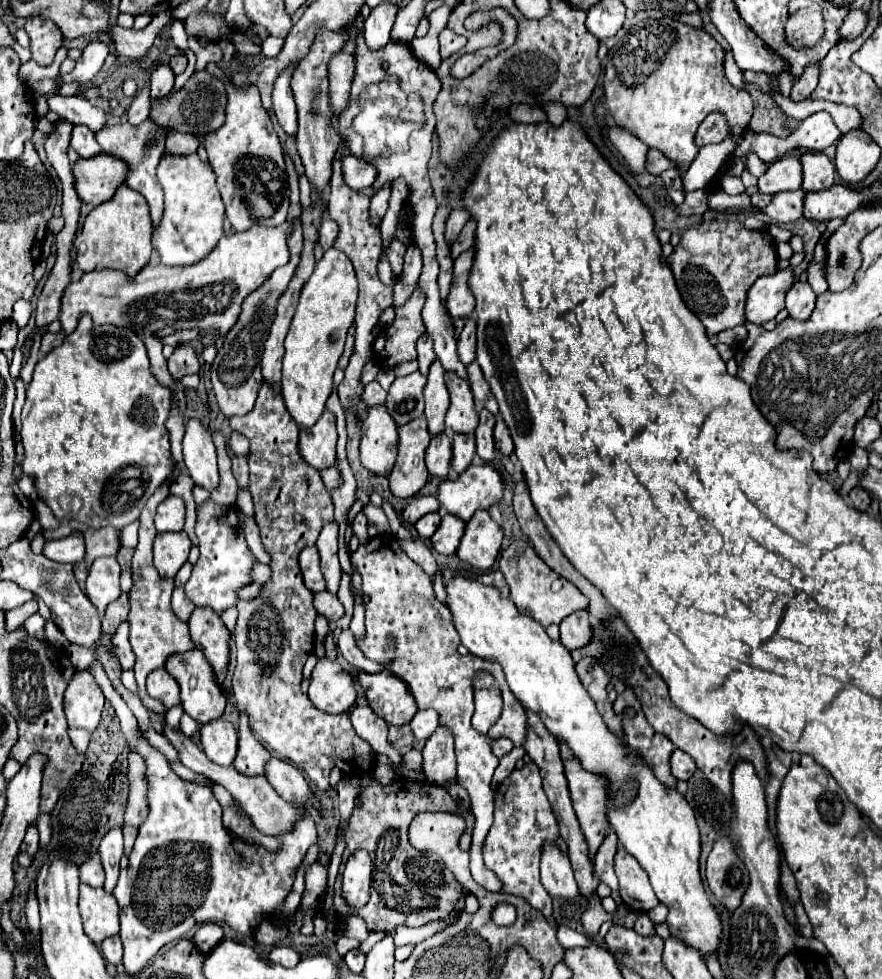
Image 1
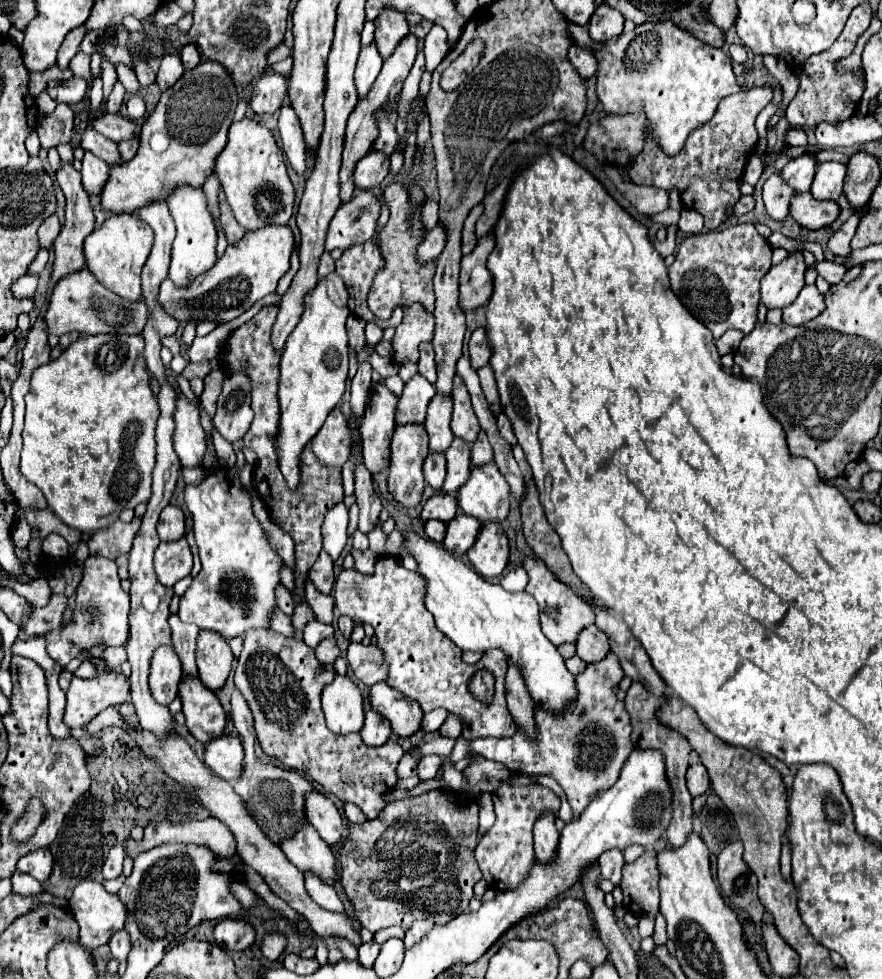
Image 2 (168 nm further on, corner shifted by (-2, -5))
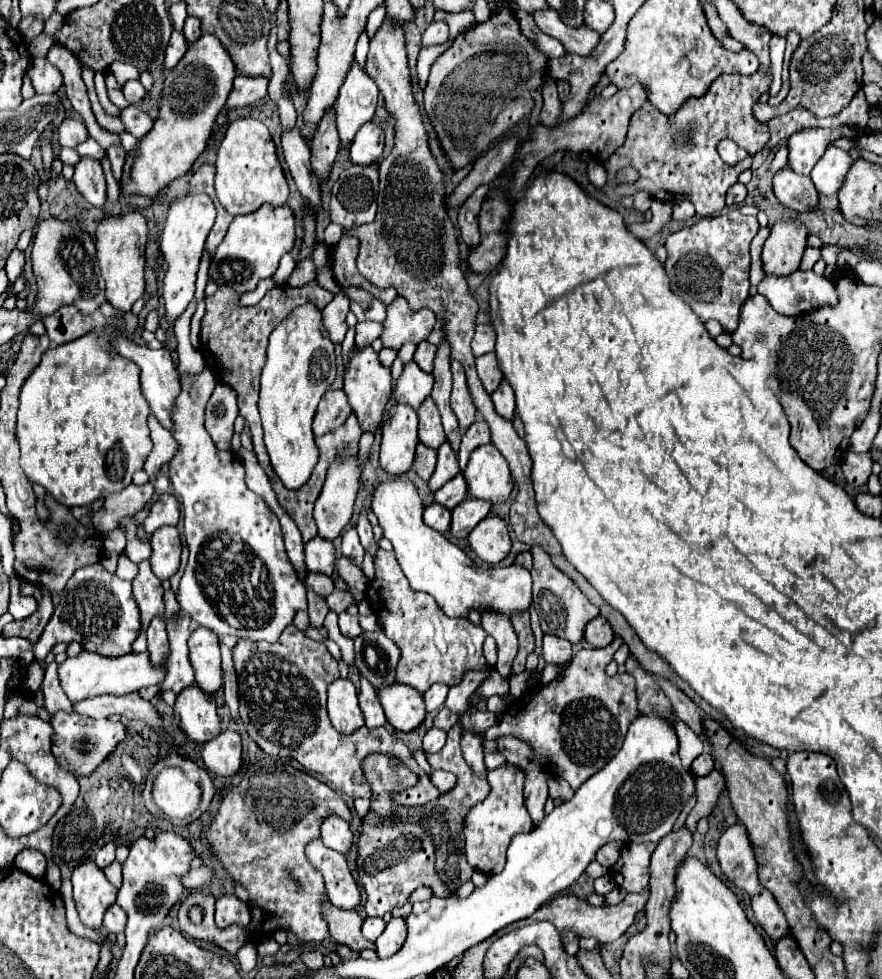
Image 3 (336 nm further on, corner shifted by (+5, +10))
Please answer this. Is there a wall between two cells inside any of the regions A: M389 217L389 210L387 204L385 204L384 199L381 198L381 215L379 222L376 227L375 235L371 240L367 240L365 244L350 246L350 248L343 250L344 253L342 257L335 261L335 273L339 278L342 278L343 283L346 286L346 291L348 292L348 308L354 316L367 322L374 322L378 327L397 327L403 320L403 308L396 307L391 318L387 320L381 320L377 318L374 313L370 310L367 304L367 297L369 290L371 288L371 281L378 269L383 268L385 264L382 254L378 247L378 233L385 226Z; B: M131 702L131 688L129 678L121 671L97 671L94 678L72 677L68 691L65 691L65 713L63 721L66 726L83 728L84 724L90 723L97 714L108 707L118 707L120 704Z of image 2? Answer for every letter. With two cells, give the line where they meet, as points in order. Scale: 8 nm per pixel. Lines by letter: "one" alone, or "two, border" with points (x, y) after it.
A: one
B: one

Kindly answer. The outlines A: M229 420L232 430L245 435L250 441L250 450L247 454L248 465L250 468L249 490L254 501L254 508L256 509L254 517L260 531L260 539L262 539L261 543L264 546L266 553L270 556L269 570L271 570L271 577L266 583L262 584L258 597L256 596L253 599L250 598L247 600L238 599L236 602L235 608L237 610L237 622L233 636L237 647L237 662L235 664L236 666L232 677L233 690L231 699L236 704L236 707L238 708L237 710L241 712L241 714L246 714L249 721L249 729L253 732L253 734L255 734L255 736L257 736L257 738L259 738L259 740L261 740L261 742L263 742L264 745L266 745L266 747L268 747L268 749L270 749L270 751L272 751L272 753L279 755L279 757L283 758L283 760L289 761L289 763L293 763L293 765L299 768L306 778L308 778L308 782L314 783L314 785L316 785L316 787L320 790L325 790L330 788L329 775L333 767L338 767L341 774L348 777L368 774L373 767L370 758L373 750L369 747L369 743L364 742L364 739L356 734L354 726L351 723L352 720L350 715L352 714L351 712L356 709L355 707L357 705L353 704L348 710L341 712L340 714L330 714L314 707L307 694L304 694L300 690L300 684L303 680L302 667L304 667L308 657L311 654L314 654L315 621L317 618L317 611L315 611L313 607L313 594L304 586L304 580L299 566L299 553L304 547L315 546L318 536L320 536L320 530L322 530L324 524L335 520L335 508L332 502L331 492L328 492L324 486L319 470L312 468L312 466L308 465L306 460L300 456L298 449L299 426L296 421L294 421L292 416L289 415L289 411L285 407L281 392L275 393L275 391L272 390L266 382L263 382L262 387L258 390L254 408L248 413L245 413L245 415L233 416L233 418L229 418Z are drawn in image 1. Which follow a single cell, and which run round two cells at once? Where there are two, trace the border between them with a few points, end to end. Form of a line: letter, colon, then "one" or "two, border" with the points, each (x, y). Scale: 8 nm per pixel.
A: one

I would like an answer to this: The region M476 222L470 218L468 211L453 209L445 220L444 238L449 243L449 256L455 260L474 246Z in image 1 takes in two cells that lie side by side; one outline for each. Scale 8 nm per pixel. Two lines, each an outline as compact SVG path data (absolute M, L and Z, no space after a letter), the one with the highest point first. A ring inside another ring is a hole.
M464 208L451 210L450 214L448 214L448 218L445 220L445 242L449 244L454 243L457 235L460 234L460 230L463 229L465 223L469 221L469 219L471 219L470 215Z
M469 219L463 229L460 230L460 234L457 235L456 241L449 244L449 256L452 260L455 260L464 251L468 251L474 246L476 227L474 219Z

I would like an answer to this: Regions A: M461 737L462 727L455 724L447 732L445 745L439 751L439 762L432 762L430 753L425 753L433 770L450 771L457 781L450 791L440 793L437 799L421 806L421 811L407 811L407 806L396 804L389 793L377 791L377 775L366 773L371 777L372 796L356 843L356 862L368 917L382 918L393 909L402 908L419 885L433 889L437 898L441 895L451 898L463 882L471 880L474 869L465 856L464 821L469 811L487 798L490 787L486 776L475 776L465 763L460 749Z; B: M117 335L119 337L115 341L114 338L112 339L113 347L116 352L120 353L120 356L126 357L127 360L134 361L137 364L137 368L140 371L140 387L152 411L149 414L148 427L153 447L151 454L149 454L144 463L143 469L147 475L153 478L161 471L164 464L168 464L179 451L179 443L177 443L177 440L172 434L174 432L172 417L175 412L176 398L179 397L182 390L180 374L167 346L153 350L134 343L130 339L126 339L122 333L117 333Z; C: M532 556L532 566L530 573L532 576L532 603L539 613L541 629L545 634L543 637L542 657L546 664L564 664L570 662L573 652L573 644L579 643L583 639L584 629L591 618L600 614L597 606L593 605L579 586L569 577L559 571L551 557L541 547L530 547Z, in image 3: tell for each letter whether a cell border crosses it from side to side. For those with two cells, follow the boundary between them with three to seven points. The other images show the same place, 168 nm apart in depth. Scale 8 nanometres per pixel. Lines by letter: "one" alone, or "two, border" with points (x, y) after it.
A: one
B: two, border (152, 411), (157, 421), (171, 432)
C: two, border (545, 634), (549, 633), (567, 638), (573, 643)

